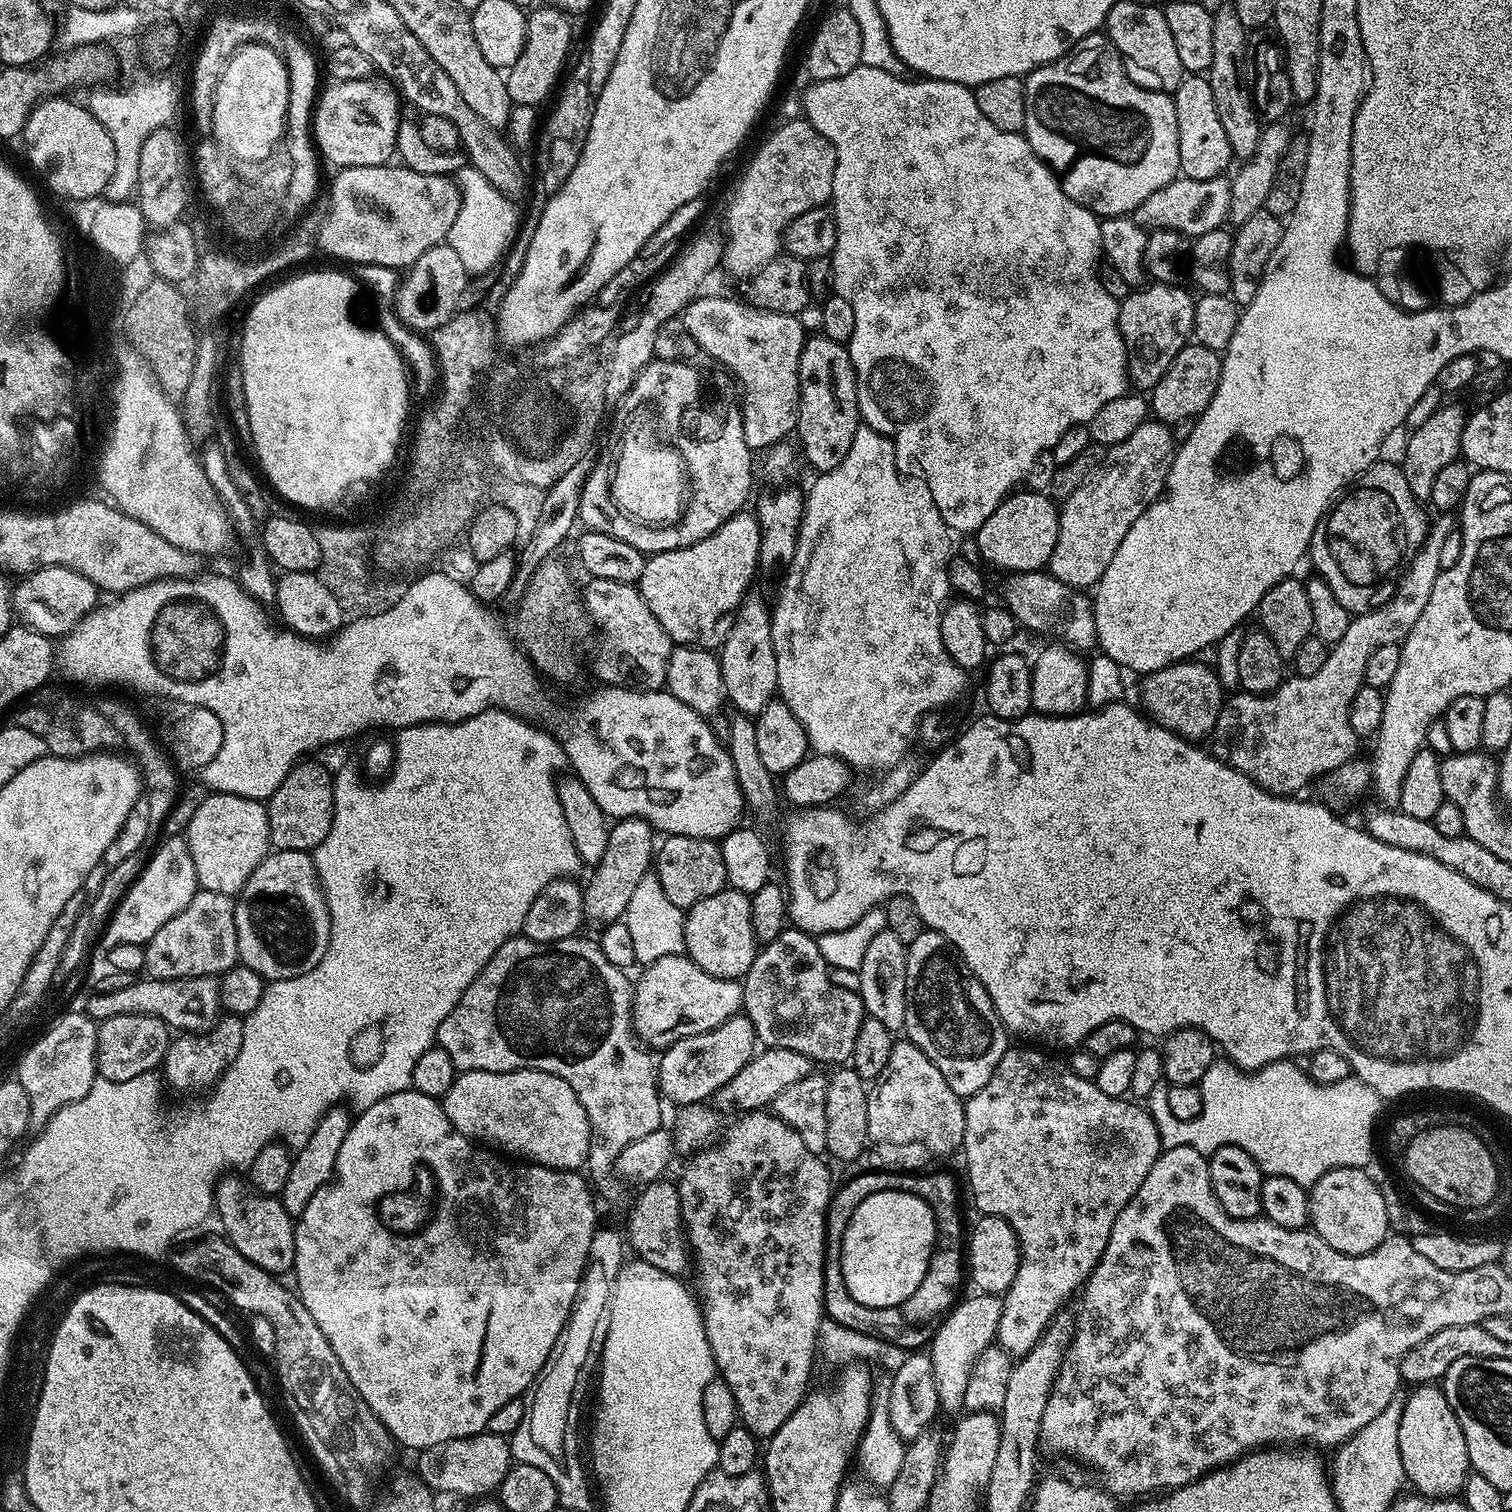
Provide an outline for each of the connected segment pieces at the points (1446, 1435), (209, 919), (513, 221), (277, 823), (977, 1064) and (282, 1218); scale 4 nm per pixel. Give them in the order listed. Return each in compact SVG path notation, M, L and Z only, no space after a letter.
M1435 1383L1421 1384L1412 1390L1412 1394L1404 1403L1402 1422L1398 1426L1398 1450L1402 1454L1402 1466L1407 1483L1412 1484L1417 1493L1433 1498L1452 1498L1463 1489L1470 1475L1466 1438L1462 1434L1462 1426L1446 1398L1443 1387Z
M197 890L192 901L144 945L144 972L153 980L219 977L238 964L237 950L235 899L226 894Z
M465 166L458 172L458 187L460 190L460 209L448 231L446 240L462 261L462 266L470 274L488 272L499 265L505 253L515 239L518 227L518 212L509 197L503 196L481 176L478 169Z
M307 760L293 764L282 778L278 790L274 790L274 794L266 801L270 844L273 849L311 853L323 842L332 825L333 773Z
M926 930L922 934L918 934L918 938L914 938L914 942L907 945L907 949L906 1018L904 1019L903 1031L906 1033L907 1039L911 1040L914 1046L918 1046L918 1050L922 1050L926 1054L926 1058L930 1058L930 1062L934 1062L934 1066L938 1066L938 1070L942 1070L942 1078L946 1078L946 1082L950 1082L950 1090L954 1090L954 1094L958 1094L962 1098L970 1097L978 1090L982 1090L982 1086L986 1086L986 1082L990 1082L990 1074L994 1074L1002 1054L1007 1052L1010 1047L1009 1033L1006 1031L1004 1023L998 1018L998 1014L990 1002L990 994L986 994L982 982L978 982L978 978L964 965L964 959L957 954L956 949L941 932Z
M232 1174L221 1179L216 1186L214 1208L218 1216L220 1212L223 1235L236 1247L238 1254L250 1258L250 1262L254 1262L262 1270L273 1274L291 1273L296 1262L294 1218L276 1196L265 1196L250 1190L249 1185L236 1176L239 1175Z

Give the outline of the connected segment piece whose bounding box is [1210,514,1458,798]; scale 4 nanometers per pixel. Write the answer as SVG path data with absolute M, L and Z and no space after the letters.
M1440 514L1431 521L1430 531L1424 540L1424 544L1416 552L1404 575L1400 577L1396 585L1396 593L1379 608L1371 612L1356 614L1349 619L1346 626L1346 634L1340 641L1331 645L1328 649L1326 666L1318 670L1318 674L1309 676L1293 675L1285 679L1272 692L1264 696L1255 696L1243 690L1237 691L1237 696L1229 695L1225 699L1224 707L1220 709L1216 719L1216 729L1210 737L1210 751L1217 760L1223 764L1229 764L1234 770L1246 774L1259 788L1267 792L1273 792L1275 796L1295 797L1311 780L1319 781L1327 777L1338 766L1353 759L1357 755L1356 744L1358 737L1350 726L1350 706L1352 699L1358 694L1360 688L1365 687L1364 675L1366 674L1366 658L1378 650L1378 646L1390 646L1400 644L1414 630L1414 622L1418 622L1422 610L1426 610L1426 601L1430 593L1434 591L1434 582L1441 574L1440 559L1442 558L1442 546L1446 538L1450 538L1452 532L1457 531L1458 520L1452 514Z

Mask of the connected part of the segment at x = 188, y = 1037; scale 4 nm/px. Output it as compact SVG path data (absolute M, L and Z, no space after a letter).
M224 1014L217 1019L211 1028L202 1032L189 1032L180 1034L169 1043L168 1052L164 1056L162 1065L162 1076L165 1081L168 1080L180 1092L200 1092L211 1089L212 1085L220 1079L220 1075L224 1073L234 1062L234 1058L238 1058L238 1050L242 1050L242 1038L244 1037L244 1021L239 1015Z

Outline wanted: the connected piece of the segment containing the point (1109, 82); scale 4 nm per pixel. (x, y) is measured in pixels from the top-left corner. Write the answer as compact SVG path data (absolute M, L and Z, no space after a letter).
M1093 34L1075 41L1074 47L1065 52L1062 58L1049 64L1043 64L1041 68L1035 68L1033 72L1023 77L1024 97L1026 98L1026 122L1024 123L1023 137L1028 140L1034 154L1038 154L1038 158L1056 173L1060 185L1064 187L1065 194L1074 202L1091 209L1100 218L1127 216L1135 213L1138 205L1146 202L1146 198L1150 198L1150 194L1154 194L1154 190L1162 190L1162 186L1166 186L1171 180L1177 179L1181 175L1180 151L1178 150L1178 114L1176 113L1175 99L1167 92L1155 92L1143 83L1135 84L1128 75L1130 75L1129 69L1107 35Z

